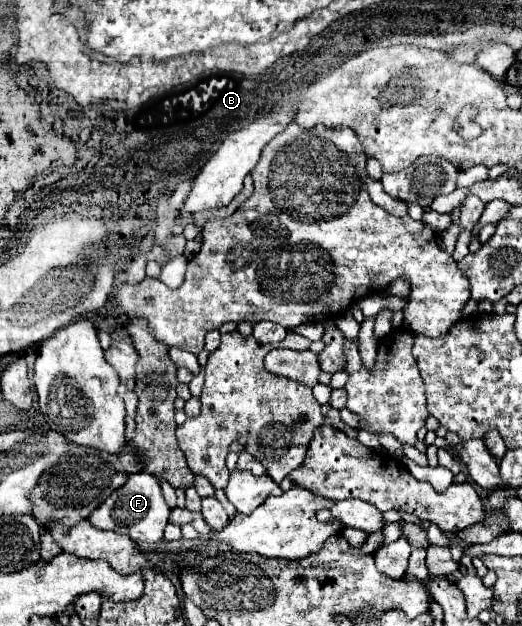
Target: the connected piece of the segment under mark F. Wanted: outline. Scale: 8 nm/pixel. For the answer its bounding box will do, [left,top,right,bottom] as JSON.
[89,473,169,543]

